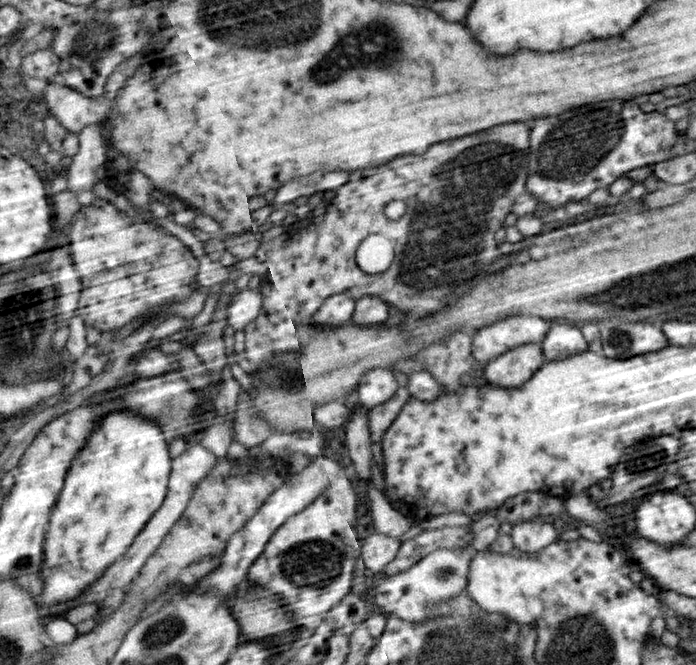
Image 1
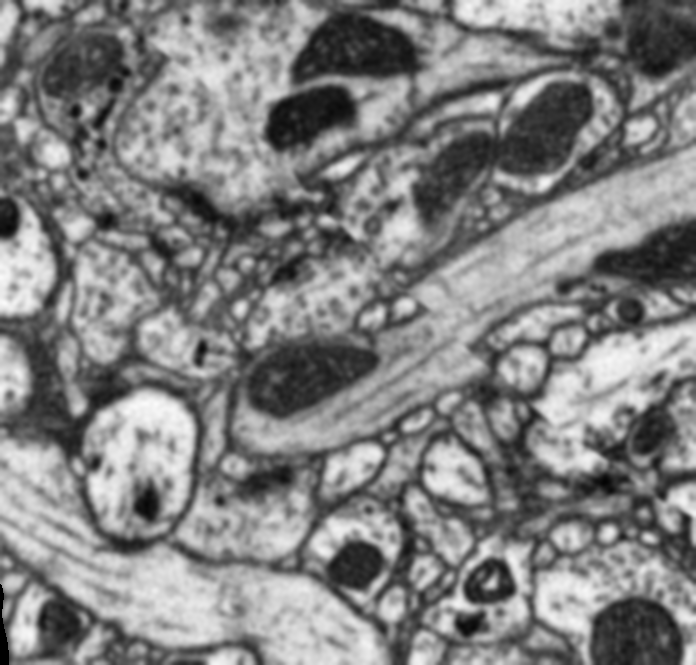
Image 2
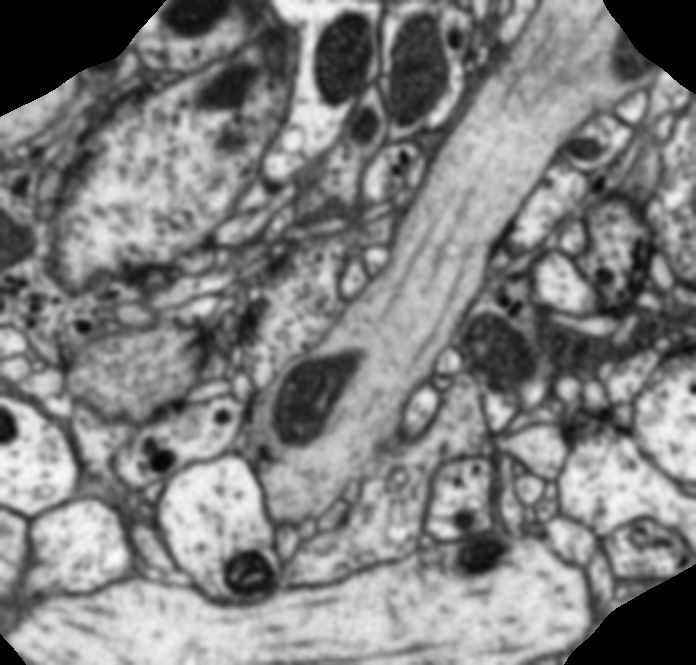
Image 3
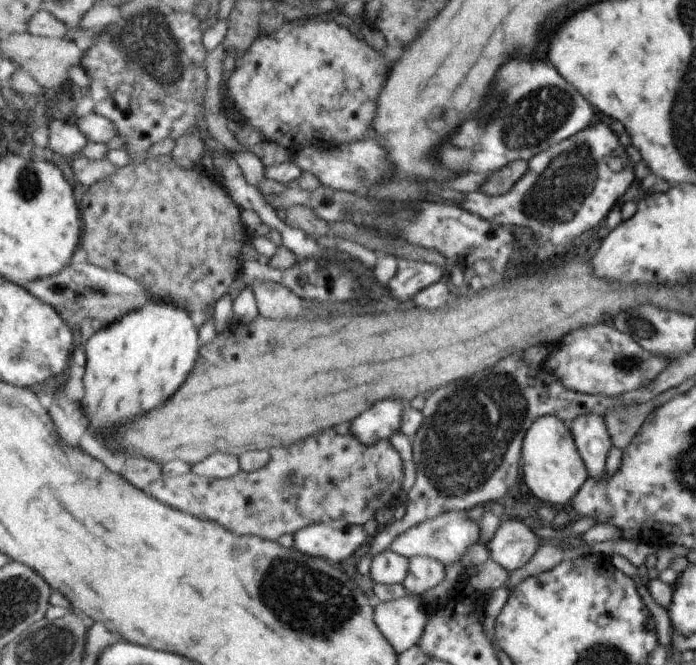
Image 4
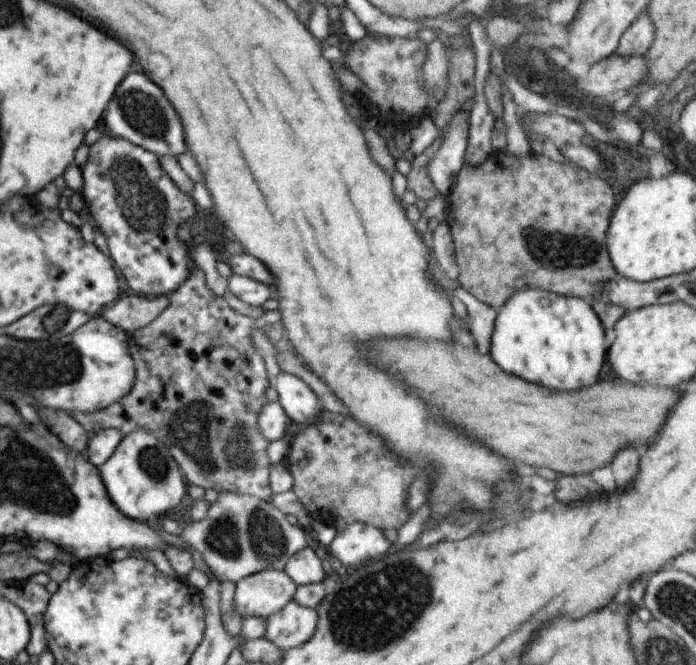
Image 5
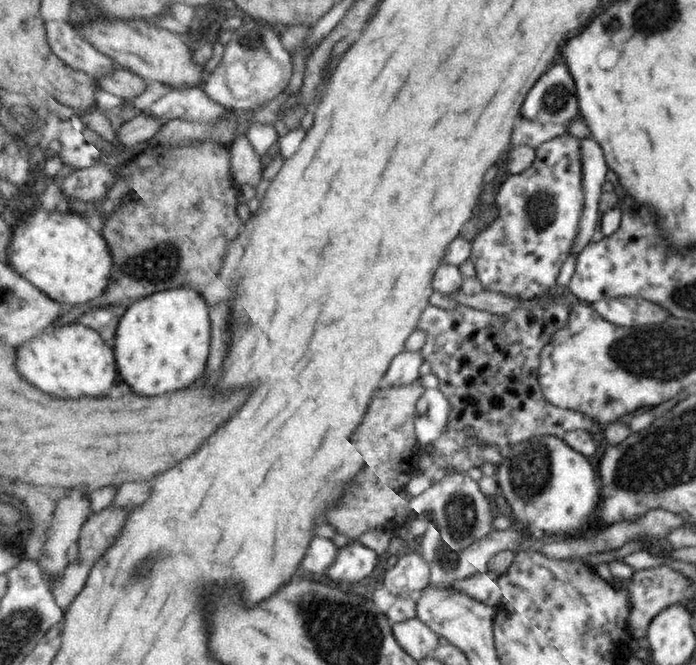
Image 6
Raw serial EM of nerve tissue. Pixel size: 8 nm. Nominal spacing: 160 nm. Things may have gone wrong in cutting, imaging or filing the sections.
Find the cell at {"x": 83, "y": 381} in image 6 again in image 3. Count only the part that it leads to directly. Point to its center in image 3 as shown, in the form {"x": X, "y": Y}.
{"x": 83, "y": 544}

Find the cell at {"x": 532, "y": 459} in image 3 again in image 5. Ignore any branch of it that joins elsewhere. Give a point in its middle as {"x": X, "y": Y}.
{"x": 263, "y": 594}

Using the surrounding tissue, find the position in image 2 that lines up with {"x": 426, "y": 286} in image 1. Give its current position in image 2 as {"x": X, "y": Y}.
{"x": 414, "y": 281}

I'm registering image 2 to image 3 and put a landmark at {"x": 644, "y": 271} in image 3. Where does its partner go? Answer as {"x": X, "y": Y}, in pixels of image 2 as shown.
{"x": 616, "y": 433}

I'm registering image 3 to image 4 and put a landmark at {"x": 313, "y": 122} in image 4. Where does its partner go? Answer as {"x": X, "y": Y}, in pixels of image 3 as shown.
{"x": 187, "y": 193}

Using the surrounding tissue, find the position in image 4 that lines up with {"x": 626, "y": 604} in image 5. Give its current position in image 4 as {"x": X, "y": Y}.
{"x": 69, "y": 604}

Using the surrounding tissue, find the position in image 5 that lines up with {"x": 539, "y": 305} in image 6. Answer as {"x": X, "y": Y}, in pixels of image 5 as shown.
{"x": 146, "y": 315}

